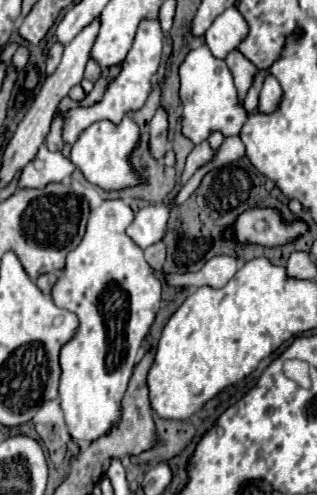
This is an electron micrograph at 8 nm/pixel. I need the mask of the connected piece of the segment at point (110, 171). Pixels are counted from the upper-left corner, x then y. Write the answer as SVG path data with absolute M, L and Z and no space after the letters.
M124 117L122 123L96 121L72 145L70 161L82 171L86 181L98 185L100 189L124 191L128 187L136 187L136 185L146 183L146 179L132 167L132 161L130 161L130 155L138 147L138 141L140 141L140 129L130 117Z

